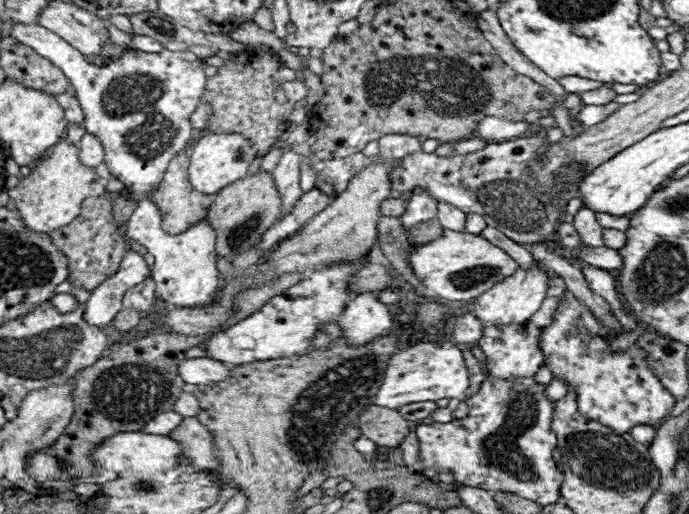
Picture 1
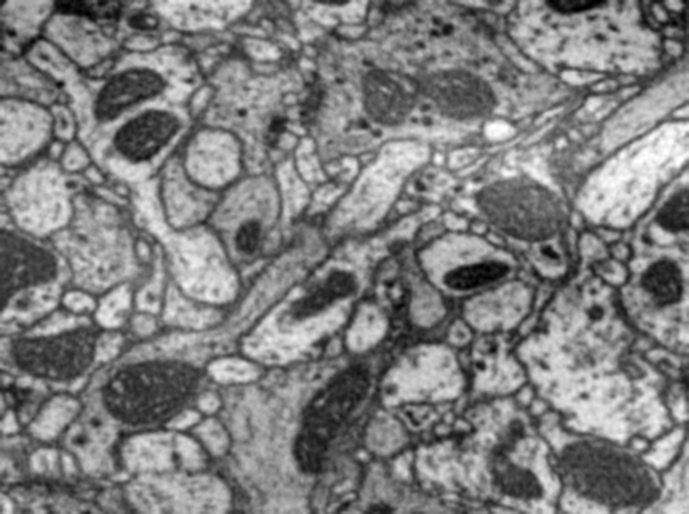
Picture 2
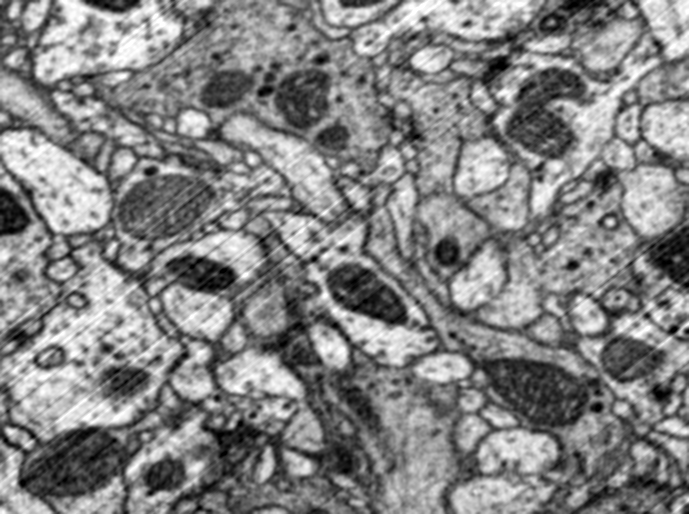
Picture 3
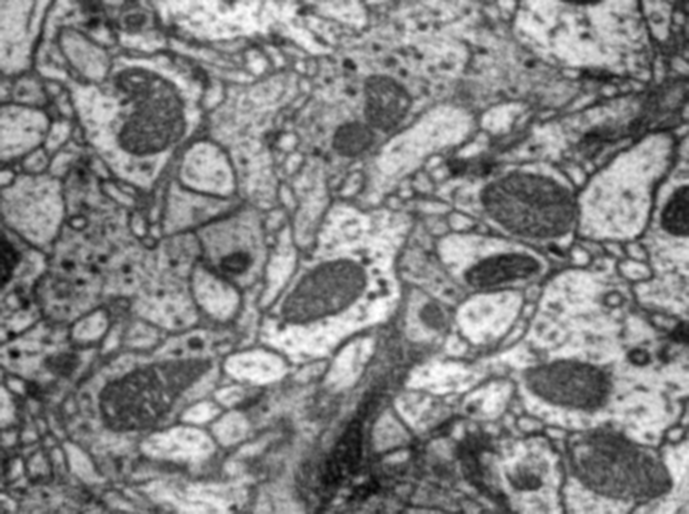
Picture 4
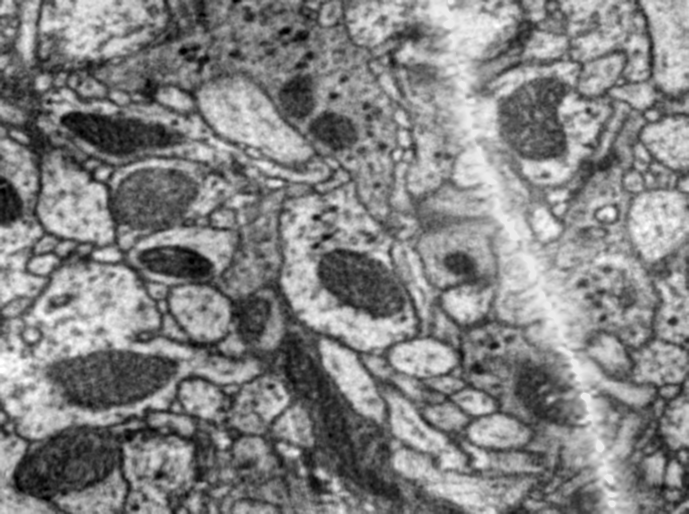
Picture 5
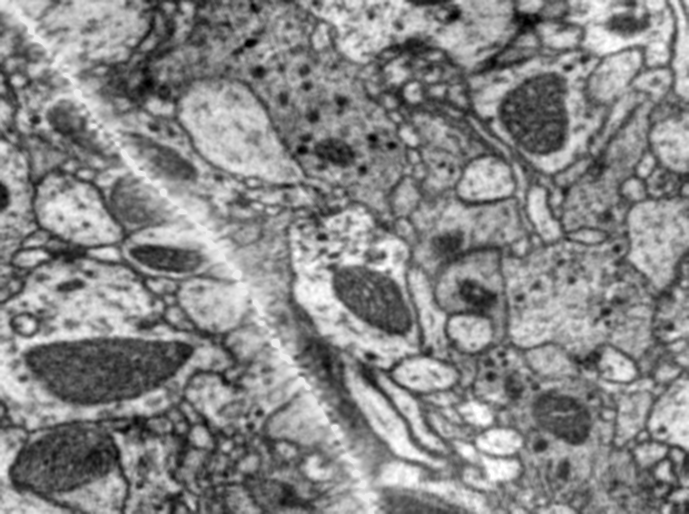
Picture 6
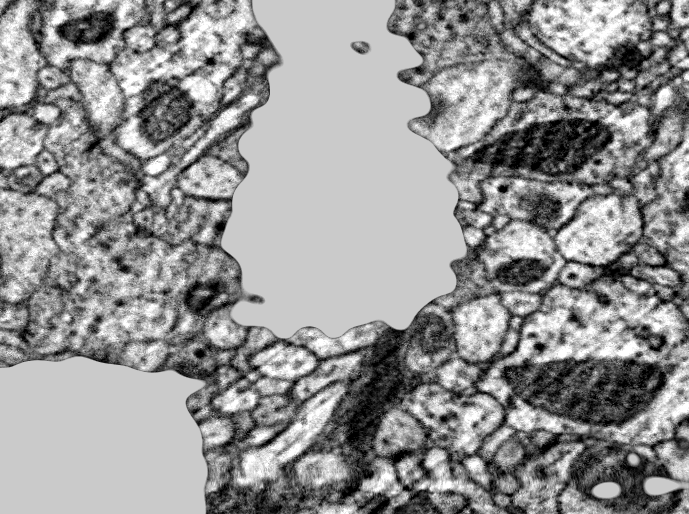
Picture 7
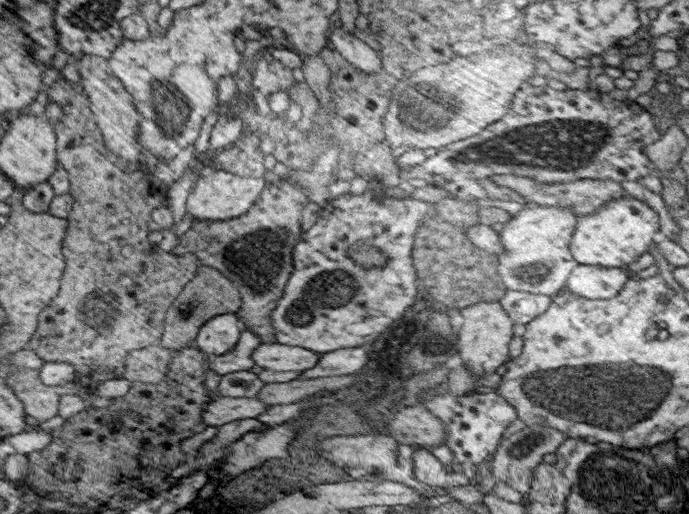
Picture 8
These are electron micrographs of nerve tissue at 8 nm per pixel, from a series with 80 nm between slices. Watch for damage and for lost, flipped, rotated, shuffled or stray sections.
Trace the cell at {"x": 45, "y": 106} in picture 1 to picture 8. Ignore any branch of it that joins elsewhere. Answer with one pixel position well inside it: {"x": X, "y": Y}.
{"x": 31, "y": 151}

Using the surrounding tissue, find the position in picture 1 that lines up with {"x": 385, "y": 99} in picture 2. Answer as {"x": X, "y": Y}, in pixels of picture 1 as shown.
{"x": 382, "y": 91}

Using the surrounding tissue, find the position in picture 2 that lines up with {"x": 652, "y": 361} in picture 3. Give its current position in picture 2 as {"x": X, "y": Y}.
{"x": 40, "y": 361}

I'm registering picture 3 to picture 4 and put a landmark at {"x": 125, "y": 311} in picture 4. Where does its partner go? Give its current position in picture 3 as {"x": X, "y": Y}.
{"x": 563, "y": 311}

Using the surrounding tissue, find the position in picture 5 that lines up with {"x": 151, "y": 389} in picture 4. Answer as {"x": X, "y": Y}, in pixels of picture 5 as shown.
{"x": 536, "y": 381}

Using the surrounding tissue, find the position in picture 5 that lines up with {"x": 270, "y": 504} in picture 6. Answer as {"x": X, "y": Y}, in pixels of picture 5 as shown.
{"x": 272, "y": 504}

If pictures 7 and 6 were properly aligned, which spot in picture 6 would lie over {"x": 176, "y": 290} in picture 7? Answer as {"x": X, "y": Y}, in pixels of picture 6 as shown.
{"x": 515, "y": 303}

